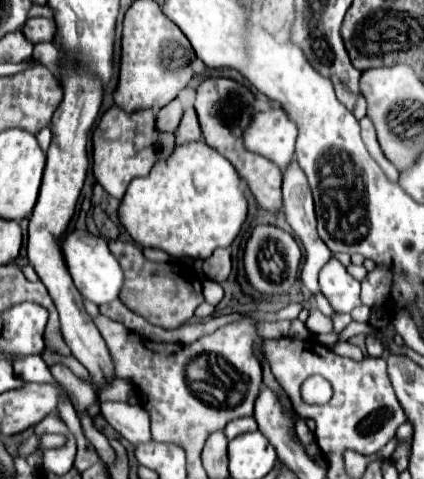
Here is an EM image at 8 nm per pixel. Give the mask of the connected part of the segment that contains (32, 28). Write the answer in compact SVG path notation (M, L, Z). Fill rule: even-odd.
M35 17L35 19L27 19L21 31L25 33L25 37L29 41L33 41L33 45L37 45L41 41L53 41L55 23L51 19L45 19L45 17Z

